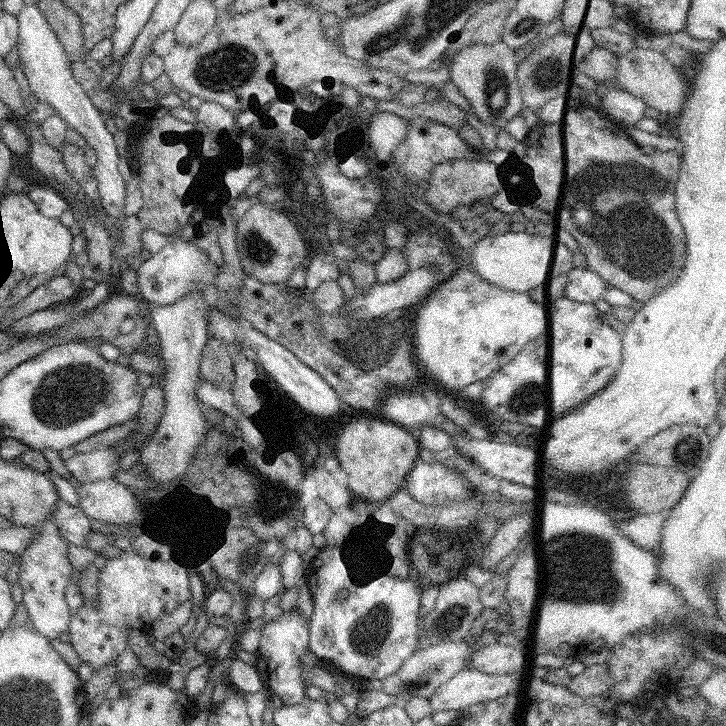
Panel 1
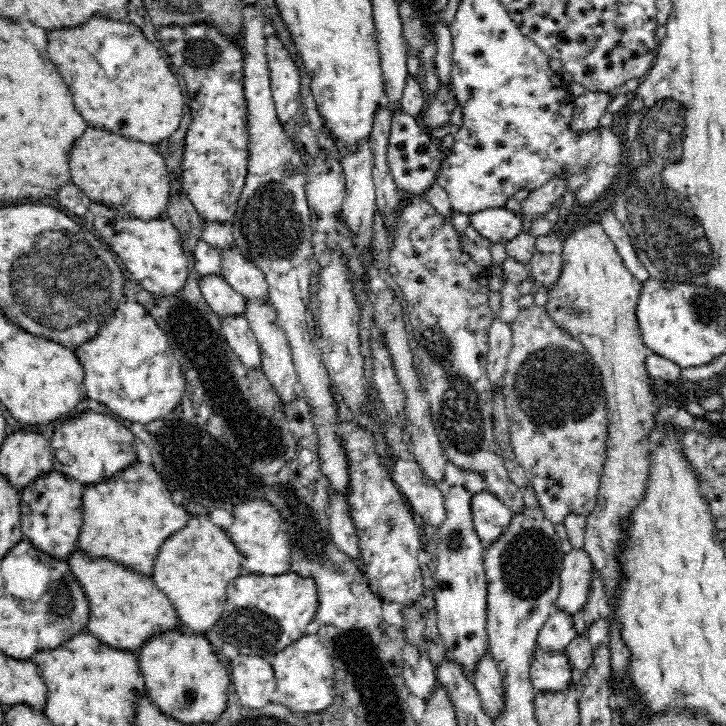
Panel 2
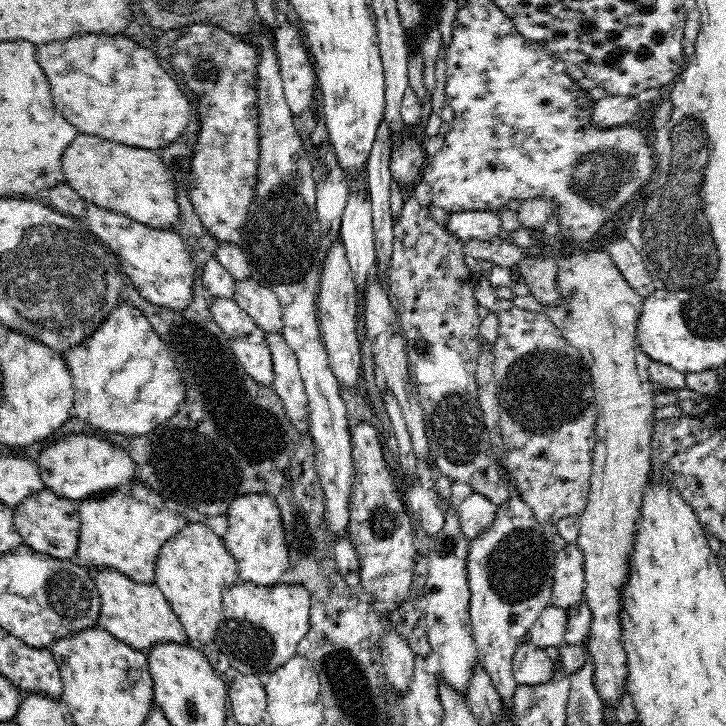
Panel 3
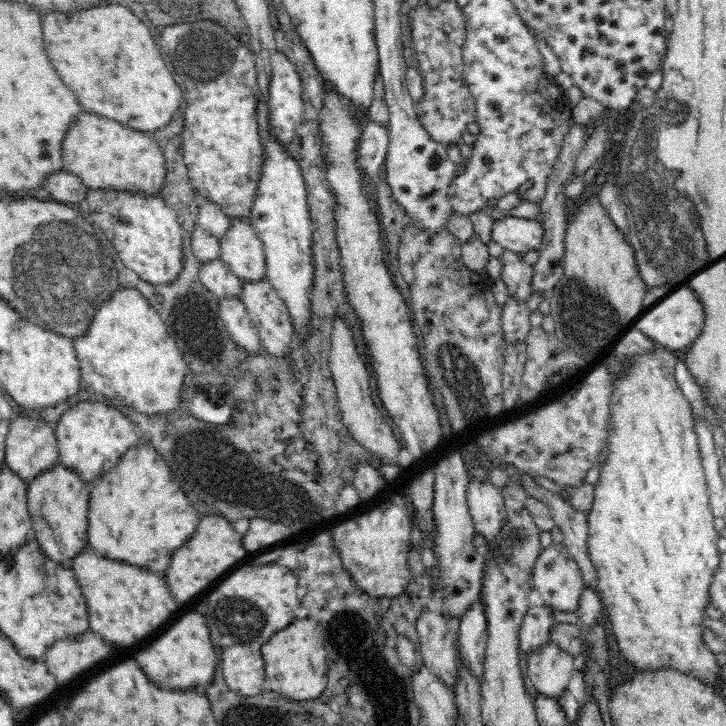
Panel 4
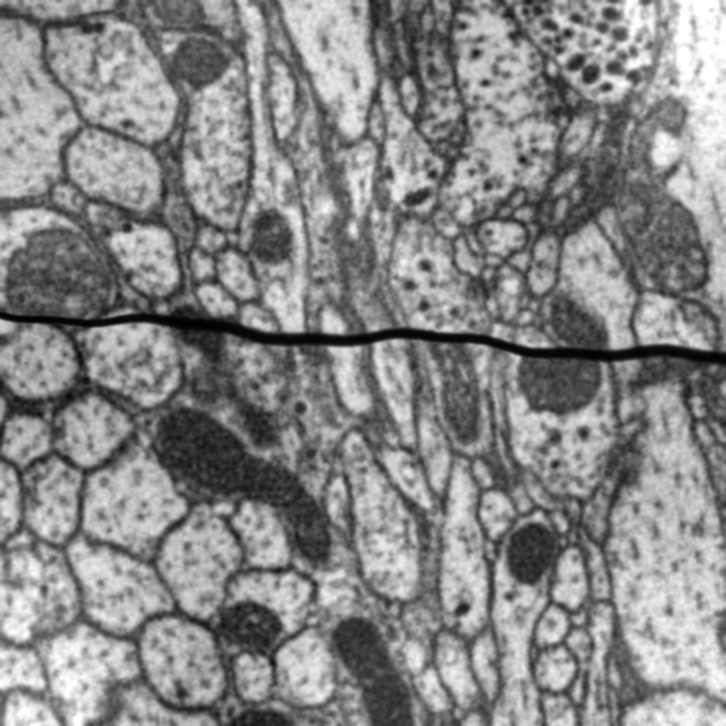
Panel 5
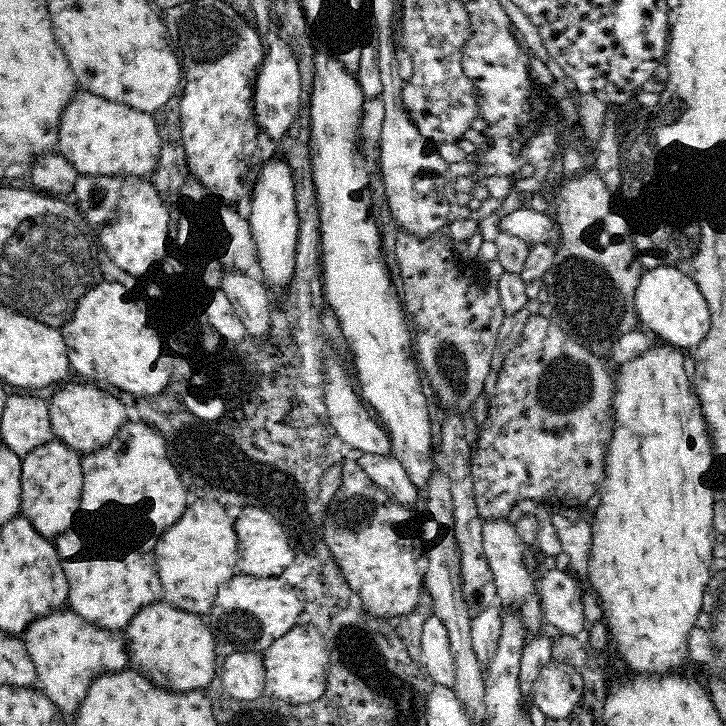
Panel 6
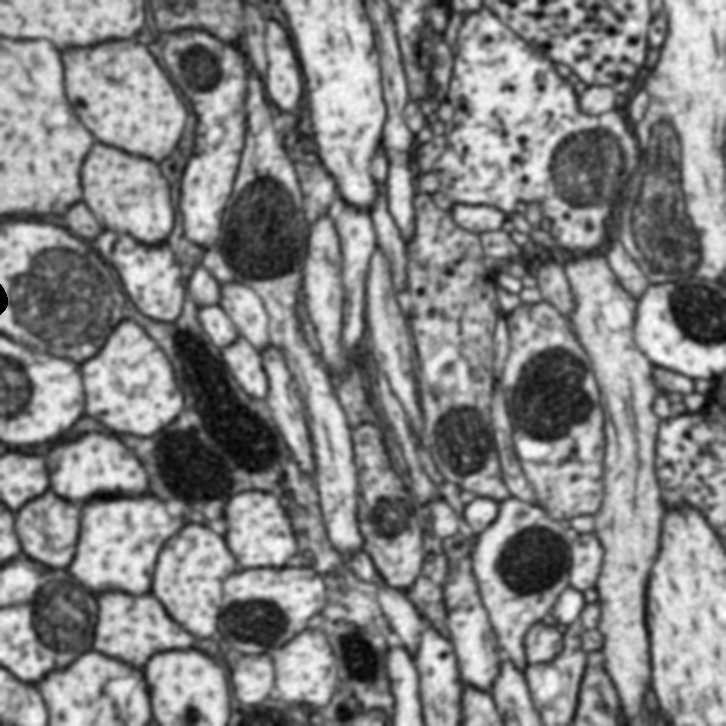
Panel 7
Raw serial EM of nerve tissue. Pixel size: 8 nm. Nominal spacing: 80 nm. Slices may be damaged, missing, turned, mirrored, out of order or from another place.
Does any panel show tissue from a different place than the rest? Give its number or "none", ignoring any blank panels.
1

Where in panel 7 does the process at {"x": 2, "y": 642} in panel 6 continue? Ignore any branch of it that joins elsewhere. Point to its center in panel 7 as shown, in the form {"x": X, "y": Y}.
{"x": 17, "y": 705}

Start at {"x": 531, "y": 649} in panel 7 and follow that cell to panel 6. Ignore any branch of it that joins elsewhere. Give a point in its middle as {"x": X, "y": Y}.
{"x": 559, "y": 689}

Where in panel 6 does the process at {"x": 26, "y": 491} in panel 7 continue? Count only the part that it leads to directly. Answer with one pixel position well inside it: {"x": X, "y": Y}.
{"x": 26, "y": 425}

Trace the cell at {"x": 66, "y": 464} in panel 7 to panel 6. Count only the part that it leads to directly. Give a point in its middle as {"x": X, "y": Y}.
{"x": 84, "y": 417}

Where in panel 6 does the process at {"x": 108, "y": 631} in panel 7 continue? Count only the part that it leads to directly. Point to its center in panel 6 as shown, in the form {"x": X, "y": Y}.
{"x": 110, "y": 586}

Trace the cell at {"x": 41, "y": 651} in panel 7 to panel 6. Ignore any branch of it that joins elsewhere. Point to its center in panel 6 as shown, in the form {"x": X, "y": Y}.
{"x": 18, "y": 579}

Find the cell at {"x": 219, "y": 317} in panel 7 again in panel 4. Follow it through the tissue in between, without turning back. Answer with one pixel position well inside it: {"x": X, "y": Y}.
{"x": 218, "y": 277}

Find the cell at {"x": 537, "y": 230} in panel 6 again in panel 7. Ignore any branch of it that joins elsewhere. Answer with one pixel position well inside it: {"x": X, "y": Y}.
{"x": 481, "y": 219}

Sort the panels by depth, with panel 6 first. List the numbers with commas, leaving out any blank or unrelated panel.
6, 4, 5, 2, 3, 7

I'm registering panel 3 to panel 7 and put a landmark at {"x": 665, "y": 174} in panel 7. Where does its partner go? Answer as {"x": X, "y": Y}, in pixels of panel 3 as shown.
{"x": 689, "y": 184}

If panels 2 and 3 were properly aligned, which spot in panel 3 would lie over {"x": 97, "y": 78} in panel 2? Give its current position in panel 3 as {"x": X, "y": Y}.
{"x": 85, "y": 83}

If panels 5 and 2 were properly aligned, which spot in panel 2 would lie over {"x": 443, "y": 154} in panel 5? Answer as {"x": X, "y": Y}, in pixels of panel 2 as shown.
{"x": 444, "y": 144}

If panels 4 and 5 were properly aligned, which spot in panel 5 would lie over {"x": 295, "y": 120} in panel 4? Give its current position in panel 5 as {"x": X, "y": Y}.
{"x": 289, "y": 126}

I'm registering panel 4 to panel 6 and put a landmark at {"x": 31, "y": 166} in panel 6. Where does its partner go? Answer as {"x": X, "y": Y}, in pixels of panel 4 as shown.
{"x": 33, "y": 172}

